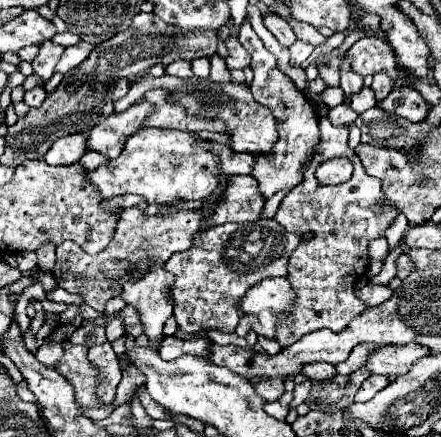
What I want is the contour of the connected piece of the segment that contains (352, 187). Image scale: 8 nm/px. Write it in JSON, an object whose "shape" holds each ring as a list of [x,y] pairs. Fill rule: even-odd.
{"shape":[[[320,115],[320,135],[322,135],[322,143],[318,143],[318,151],[310,163],[310,167],[306,169],[306,175],[304,175],[304,181],[290,189],[286,193],[286,197],[282,199],[274,219],[290,233],[296,233],[296,235],[306,235],[310,233],[312,237],[304,243],[300,243],[294,253],[290,255],[290,263],[288,263],[288,275],[286,279],[290,279],[290,285],[292,285],[292,291],[296,293],[296,303],[292,307],[292,311],[282,319],[282,323],[278,325],[276,329],[276,341],[282,345],[282,347],[290,347],[292,343],[296,343],[300,337],[304,337],[306,333],[312,333],[312,331],[318,331],[318,329],[330,329],[330,331],[340,331],[342,327],[346,327],[350,323],[350,319],[354,315],[360,315],[360,311],[364,311],[366,307],[356,299],[354,295],[354,285],[356,285],[356,279],[362,277],[368,269],[368,243],[378,239],[378,237],[384,237],[384,231],[386,227],[394,221],[396,217],[396,211],[392,209],[384,209],[380,207],[380,197],[382,197],[382,189],[380,189],[380,181],[366,175],[358,155],[348,147],[348,127],[336,127],[330,123],[328,115]],[[332,157],[346,157],[352,161],[354,165],[354,173],[352,177],[346,181],[346,183],[340,183],[340,185],[318,185],[314,173],[316,173],[316,167]]]}

